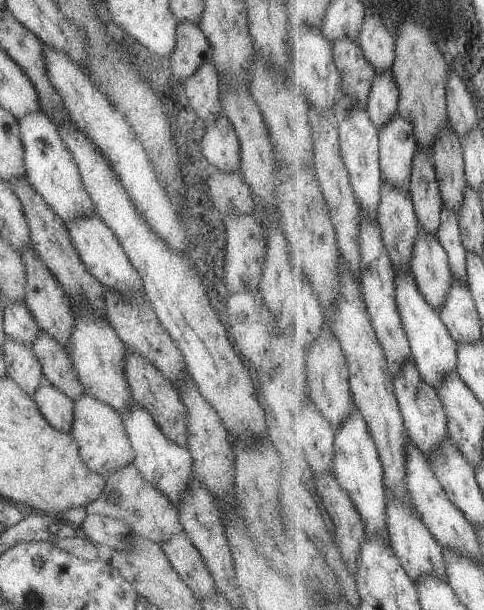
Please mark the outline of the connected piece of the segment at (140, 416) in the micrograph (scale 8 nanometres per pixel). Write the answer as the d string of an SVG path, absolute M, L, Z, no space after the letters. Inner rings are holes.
M132 402L121 415L128 442L133 450L133 465L148 483L161 490L166 498L175 506L179 505L179 495L183 492L187 481L192 477L193 466L190 453L186 447L179 447L169 441L156 426L146 409Z

